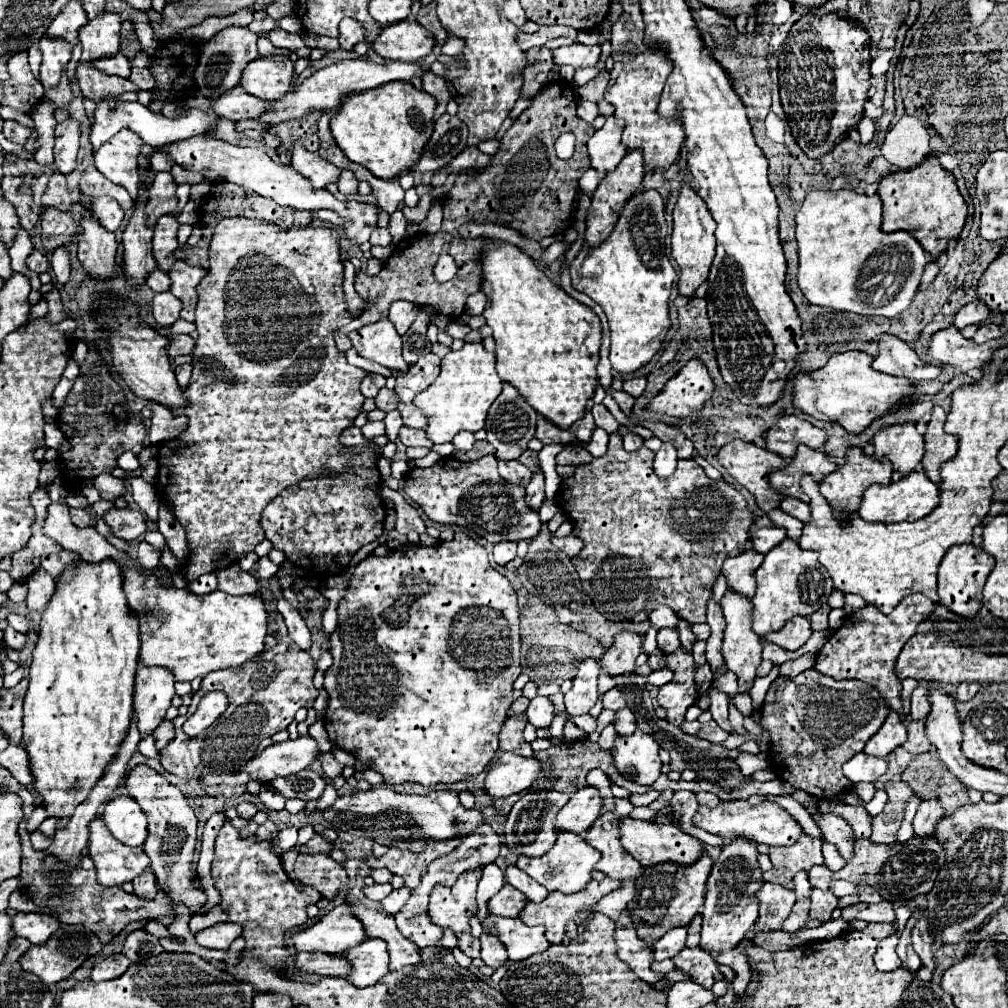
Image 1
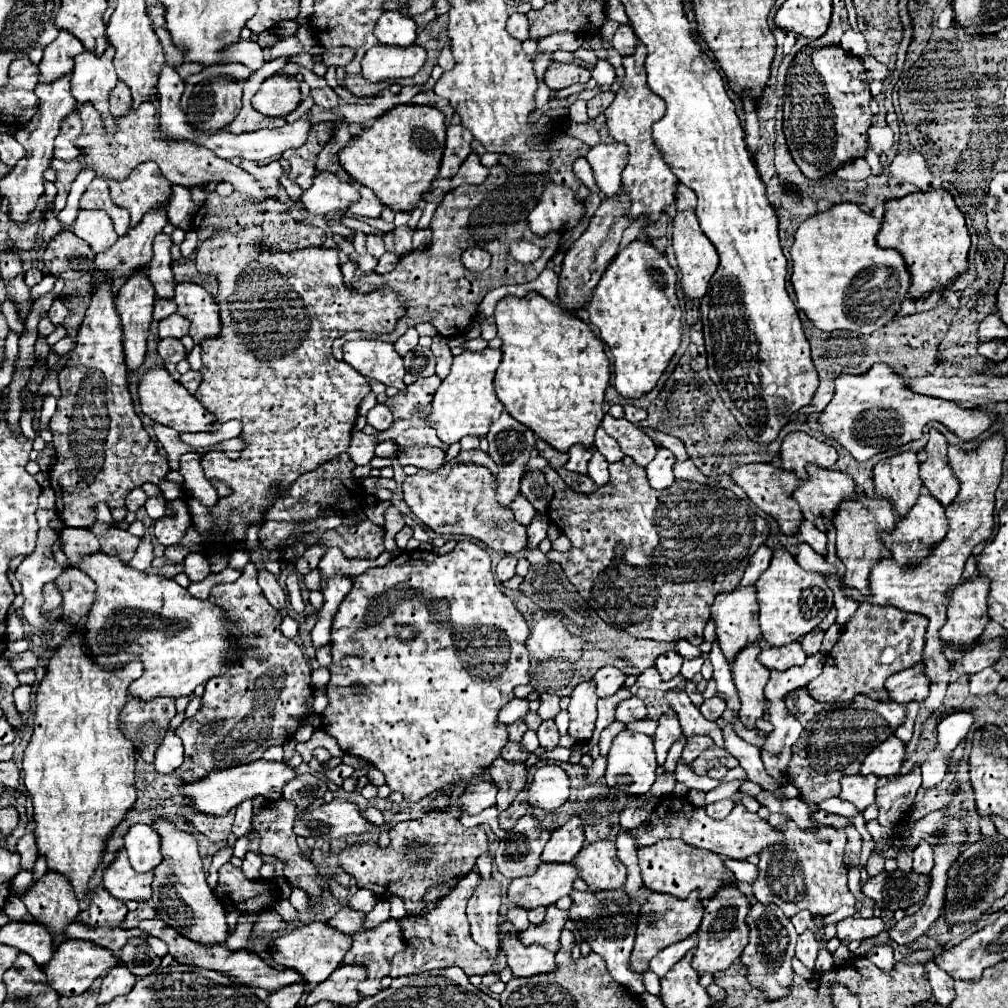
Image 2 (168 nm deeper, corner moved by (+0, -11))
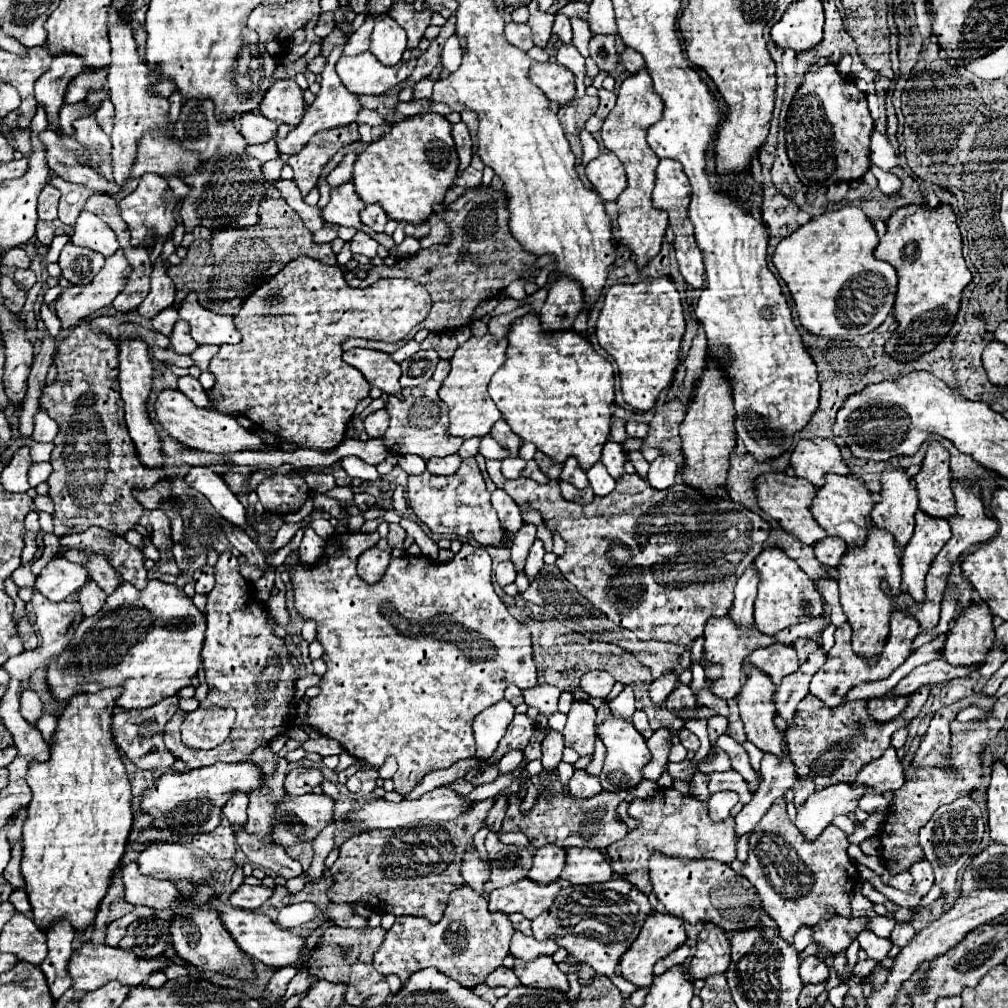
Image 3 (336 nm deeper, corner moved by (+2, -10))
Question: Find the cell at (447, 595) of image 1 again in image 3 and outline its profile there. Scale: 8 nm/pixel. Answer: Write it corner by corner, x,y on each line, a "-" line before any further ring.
344,531
344,533
334,533
332,537
328,537
326,547
324,547
324,555
314,563
314,565
302,565
302,561
298,563
298,567
290,569
290,581
292,581
292,591
294,591
294,609
298,611
298,615
302,619
312,619
316,621
316,639
322,643
324,647
324,661
328,665
326,675
320,681
320,689
322,693
314,699
308,699
308,711
304,717
304,725
312,727
314,731
318,731
324,737
336,739
352,757
362,759
374,767
380,767
386,757
396,757
398,759
398,771
394,775
394,789
400,795
410,793
416,783
432,769
448,769
450,765
454,765
460,759
468,759
474,757
476,747
474,747
474,733
472,733
472,721
478,713
482,713
486,707
498,703
504,699
504,689
508,685
516,685
520,689
529,689
537,684
537,669
532,661
532,641
530,641
530,631
526,625
522,625
520,621
516,621
508,609
504,607
504,603
500,601
500,597
494,591
492,585
492,577
490,577
490,565
492,559
488,555
488,551
484,547
474,547
470,543
464,543
460,553
450,561
450,563
434,563
424,555
412,557
406,555
402,559
392,559
392,565
388,567
384,579
376,585
368,585
366,581
362,581
356,573
356,561
362,555
362,551
368,551
370,547
374,547
378,543
380,535
378,533
362,533
362,531

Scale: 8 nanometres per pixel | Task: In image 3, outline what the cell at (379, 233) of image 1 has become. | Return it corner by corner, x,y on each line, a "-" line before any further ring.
358,231
350,241
352,253
360,253
360,255
366,255
370,259
376,255
376,249
378,249
378,243
374,239
370,239
364,231

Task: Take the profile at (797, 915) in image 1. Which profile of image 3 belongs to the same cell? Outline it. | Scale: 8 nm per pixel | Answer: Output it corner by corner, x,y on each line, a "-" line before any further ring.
816,955
806,957
800,963
800,979
804,985
816,985
816,983
824,983
830,977
830,969
826,963
822,963

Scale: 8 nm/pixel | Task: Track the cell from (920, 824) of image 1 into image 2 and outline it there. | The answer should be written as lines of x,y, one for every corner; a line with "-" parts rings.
920,842
914,848
914,870
920,874
930,874
934,866
934,852
928,842

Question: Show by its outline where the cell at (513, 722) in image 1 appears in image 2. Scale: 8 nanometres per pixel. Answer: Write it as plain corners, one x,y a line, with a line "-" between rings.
502,756
488,768
492,780
500,786
498,792
498,802
496,808
498,810
506,810
512,800
516,798
516,794
524,788
526,784
526,774
528,774
528,766
524,762
514,762
514,760
504,760

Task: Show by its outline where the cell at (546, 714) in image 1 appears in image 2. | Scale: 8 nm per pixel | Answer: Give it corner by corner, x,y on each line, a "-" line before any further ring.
544,720
544,722
538,726
536,734
538,734
540,746
544,746
544,748
548,748
548,750
556,748
560,734
558,734
558,730
556,730
556,724
554,724
554,720

